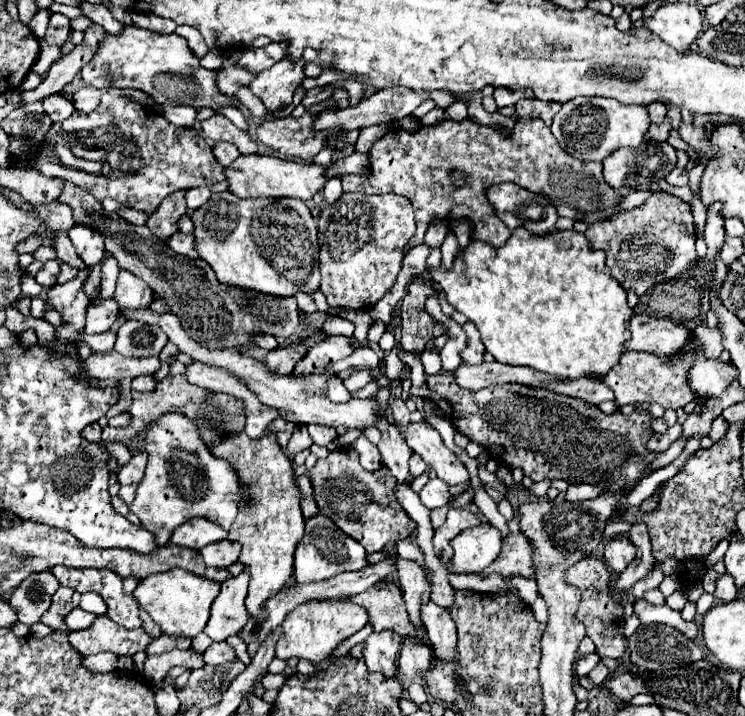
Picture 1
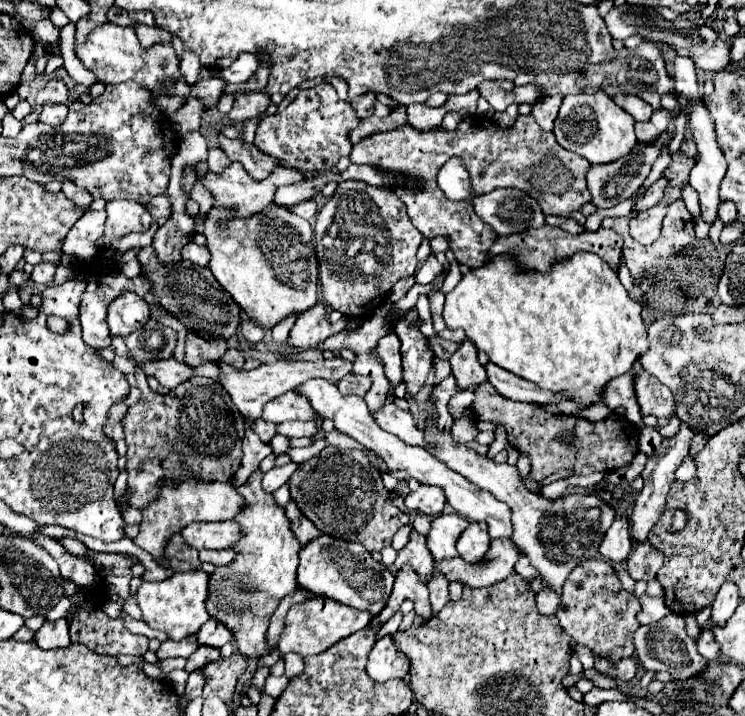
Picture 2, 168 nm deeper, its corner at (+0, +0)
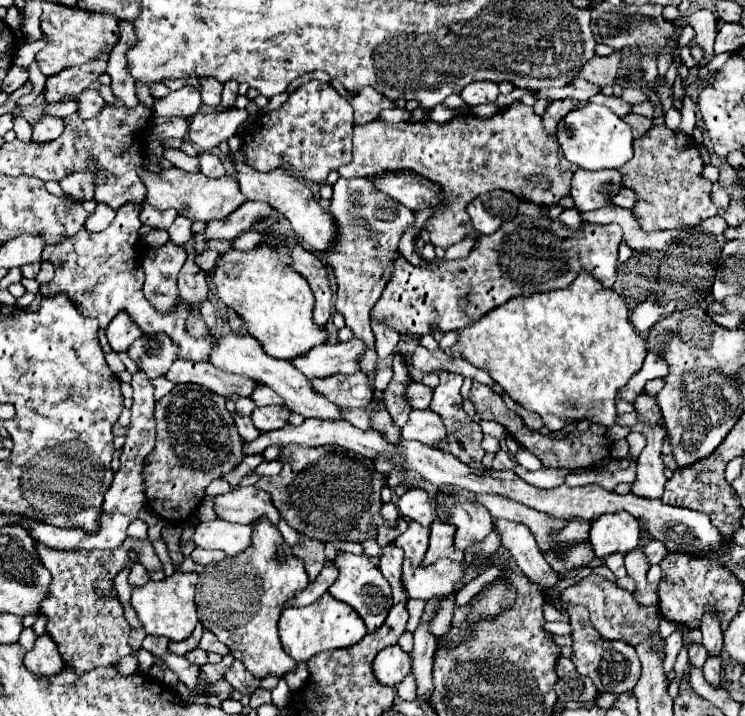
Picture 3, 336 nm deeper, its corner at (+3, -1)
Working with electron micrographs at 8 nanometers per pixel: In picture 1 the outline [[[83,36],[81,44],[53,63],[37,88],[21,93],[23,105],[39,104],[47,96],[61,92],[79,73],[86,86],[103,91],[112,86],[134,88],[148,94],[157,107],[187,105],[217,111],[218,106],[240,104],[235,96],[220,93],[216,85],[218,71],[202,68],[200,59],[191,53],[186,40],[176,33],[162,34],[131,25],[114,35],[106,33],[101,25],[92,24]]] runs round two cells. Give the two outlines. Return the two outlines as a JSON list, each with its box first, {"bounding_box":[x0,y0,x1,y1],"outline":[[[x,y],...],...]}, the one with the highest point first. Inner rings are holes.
[{"bounding_box":[21,24,106,104],"outline":[[[92,24],[83,32],[83,41],[75,46],[69,54],[62,56],[42,77],[42,82],[34,90],[21,93],[21,103],[39,104],[51,94],[57,94],[63,90],[69,82],[80,73],[85,64],[92,60],[100,42],[105,37],[106,30],[101,25]]]},{"bounding_box":[80,25,240,111],"outline":[[[136,25],[126,26],[116,35],[105,33],[92,60],[80,73],[86,86],[103,91],[112,86],[134,88],[148,94],[157,107],[187,105],[217,111],[218,106],[240,104],[235,96],[220,93],[216,85],[218,71],[202,68],[200,59],[191,53],[181,36],[151,32]]]}]

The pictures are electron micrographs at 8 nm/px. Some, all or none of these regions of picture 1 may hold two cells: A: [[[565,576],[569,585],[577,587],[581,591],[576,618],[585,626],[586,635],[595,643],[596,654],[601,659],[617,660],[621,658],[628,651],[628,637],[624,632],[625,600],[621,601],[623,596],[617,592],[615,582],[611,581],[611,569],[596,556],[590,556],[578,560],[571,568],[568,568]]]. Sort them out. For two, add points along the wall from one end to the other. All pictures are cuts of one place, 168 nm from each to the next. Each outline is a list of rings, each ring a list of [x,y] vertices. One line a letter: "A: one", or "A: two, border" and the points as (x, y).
A: one

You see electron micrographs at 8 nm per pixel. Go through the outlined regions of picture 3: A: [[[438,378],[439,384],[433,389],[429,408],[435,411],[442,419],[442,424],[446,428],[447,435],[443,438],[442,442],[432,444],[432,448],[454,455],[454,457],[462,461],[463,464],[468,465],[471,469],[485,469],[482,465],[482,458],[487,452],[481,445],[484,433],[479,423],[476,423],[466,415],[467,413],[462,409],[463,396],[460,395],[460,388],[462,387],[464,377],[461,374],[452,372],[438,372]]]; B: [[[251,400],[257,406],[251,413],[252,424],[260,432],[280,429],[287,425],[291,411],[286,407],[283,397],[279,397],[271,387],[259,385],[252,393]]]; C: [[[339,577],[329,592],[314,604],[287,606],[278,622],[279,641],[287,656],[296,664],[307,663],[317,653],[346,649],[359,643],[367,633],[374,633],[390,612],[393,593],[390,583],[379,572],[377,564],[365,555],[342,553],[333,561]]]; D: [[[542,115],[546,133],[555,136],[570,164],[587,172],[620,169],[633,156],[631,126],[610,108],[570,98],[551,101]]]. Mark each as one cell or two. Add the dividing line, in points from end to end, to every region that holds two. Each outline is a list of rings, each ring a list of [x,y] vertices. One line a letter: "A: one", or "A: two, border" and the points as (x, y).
A: one
B: two, border (257, 406), (273, 405), (275, 407), (285, 407)
C: two, border (328, 592), (348, 604), (354, 610), (363, 621), (367, 632)
D: two, border (587, 102), (585, 107), (576, 108), (568, 112), (557, 123), (555, 135)

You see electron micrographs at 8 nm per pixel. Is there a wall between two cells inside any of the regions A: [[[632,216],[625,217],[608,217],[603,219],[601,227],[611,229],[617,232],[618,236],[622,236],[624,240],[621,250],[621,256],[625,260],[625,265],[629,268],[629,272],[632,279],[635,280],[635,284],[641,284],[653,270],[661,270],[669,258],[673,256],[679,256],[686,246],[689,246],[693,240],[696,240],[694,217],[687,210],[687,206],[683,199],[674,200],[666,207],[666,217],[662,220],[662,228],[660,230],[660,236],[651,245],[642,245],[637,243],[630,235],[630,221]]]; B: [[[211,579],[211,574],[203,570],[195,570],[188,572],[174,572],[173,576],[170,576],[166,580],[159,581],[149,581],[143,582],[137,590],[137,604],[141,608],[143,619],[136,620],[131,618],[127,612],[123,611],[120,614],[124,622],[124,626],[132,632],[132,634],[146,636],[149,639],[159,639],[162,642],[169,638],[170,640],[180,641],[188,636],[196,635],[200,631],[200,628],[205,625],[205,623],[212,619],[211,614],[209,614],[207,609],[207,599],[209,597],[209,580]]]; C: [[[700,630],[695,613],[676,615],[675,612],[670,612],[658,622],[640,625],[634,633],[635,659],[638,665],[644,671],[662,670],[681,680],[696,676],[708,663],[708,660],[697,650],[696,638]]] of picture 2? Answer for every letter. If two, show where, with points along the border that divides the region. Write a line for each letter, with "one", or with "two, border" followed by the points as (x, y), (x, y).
A: one
B: two, border (142, 620), (151, 627), (162, 631), (168, 637)
C: two, border (683, 615), (685, 631), (695, 641)

